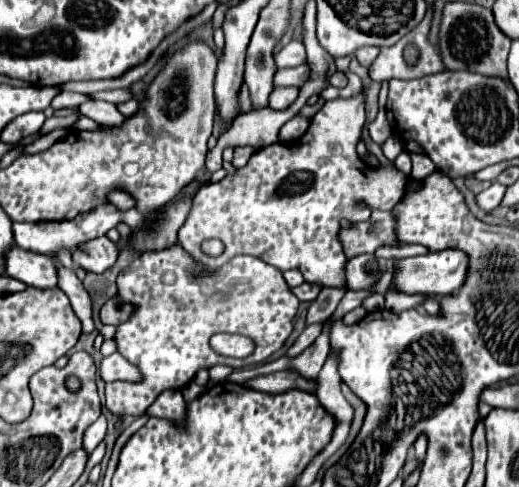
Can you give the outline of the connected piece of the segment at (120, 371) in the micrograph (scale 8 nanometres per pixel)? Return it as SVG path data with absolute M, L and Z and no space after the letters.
M114 352L108 358L102 358L102 362L100 362L100 378L104 382L116 382L116 380L140 382L142 380L142 374L124 356L120 356L118 352Z

